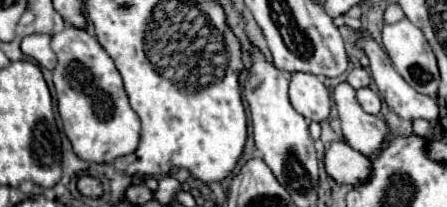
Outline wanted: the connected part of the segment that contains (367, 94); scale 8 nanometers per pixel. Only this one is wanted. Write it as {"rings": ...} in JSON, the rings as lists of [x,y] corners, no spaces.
{"rings":[[[361,87],[357,89],[357,103],[363,107],[363,111],[371,113],[371,115],[377,115],[379,109],[381,109],[381,99],[379,99],[379,93],[369,89],[369,87]]]}

